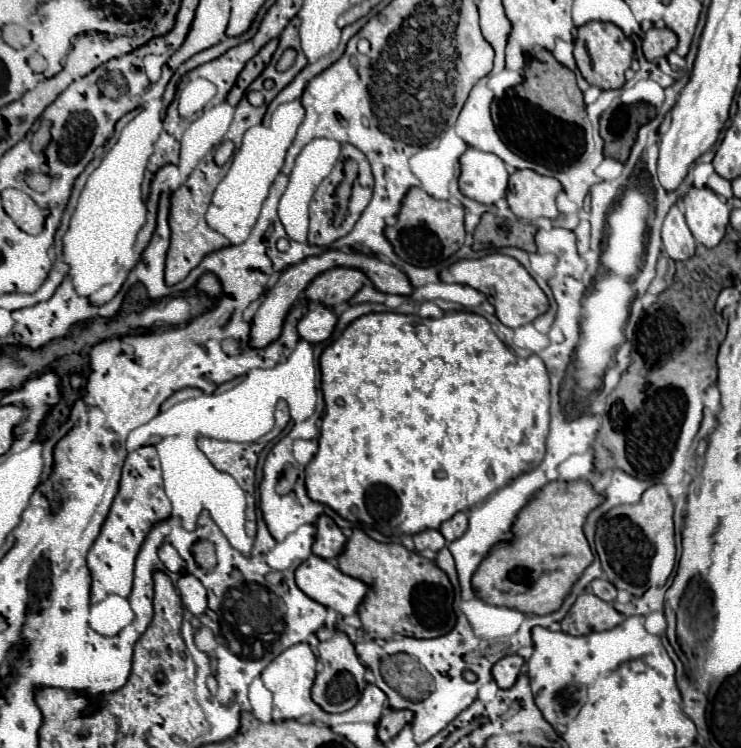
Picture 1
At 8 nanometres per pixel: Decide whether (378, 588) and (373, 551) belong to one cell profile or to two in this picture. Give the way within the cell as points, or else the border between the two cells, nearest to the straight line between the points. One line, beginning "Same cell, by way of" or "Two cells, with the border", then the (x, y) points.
Same cell, by way of (368, 561)

